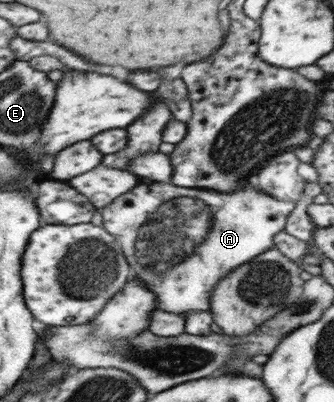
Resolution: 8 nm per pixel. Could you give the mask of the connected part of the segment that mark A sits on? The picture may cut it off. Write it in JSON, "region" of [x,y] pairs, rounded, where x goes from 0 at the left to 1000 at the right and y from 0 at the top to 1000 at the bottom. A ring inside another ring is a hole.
{"region":[[[740,445],[725,450],[710,475],[692,480],[662,480],[656,473],[608,480],[608,470],[548,470],[512,455],[458,455],[410,460],[392,470],[392,480],[380,480],[380,490],[356,490],[344,510],[308,520],[308,540],[320,575],[365,604],[377,642],[395,662],[392,689],[470,734],[470,769],[551,791],[566,774],[626,776],[629,739],[653,699],[701,677],[716,659],[751,649],[763,634],[817,614],[820,587],[847,575],[856,540],[877,517],[877,500],[841,502],[817,485],[763,470]]]}

